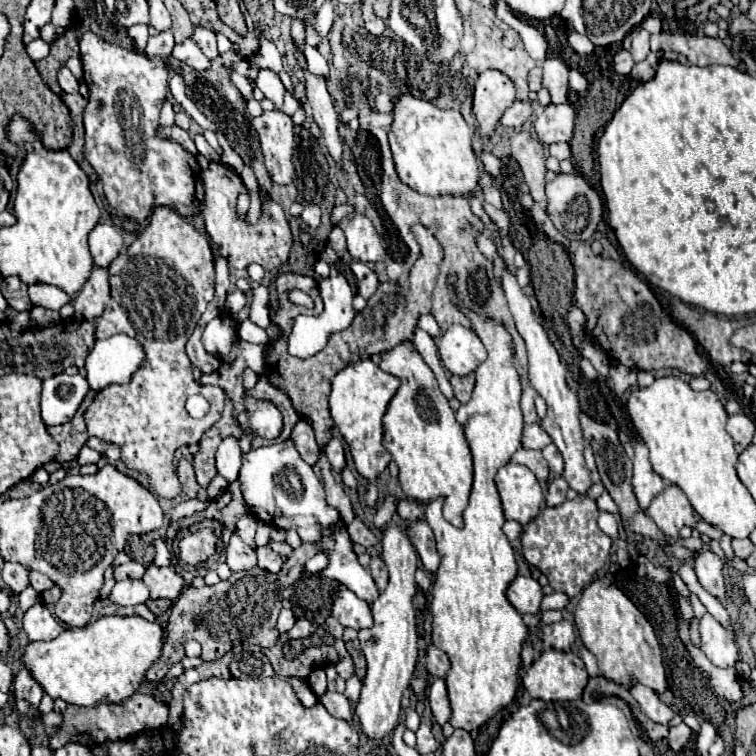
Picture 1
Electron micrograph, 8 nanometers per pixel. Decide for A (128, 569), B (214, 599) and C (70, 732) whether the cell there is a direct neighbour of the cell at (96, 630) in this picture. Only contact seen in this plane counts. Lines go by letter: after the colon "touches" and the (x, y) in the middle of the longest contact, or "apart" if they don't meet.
A: apart
B: touches (160, 654)
C: touches (103, 701)

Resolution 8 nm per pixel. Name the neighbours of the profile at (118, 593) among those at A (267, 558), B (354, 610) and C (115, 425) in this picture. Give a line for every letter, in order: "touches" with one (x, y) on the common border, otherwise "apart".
A: apart
B: apart
C: apart

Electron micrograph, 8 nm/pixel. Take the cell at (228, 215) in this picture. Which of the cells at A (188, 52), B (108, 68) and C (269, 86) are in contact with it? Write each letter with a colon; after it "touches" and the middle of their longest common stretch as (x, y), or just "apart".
A: apart
B: touches (203, 191)
C: apart

